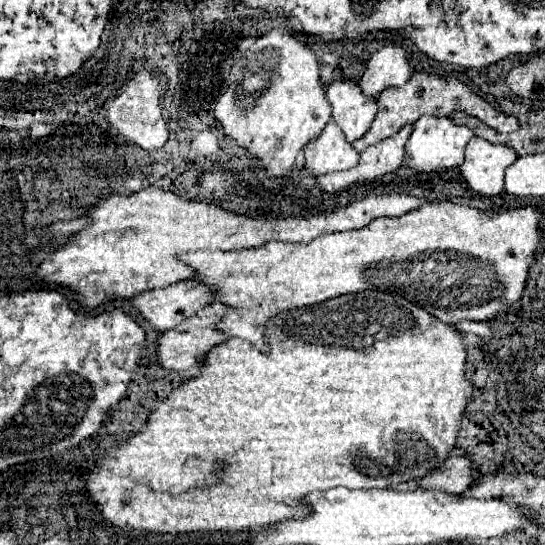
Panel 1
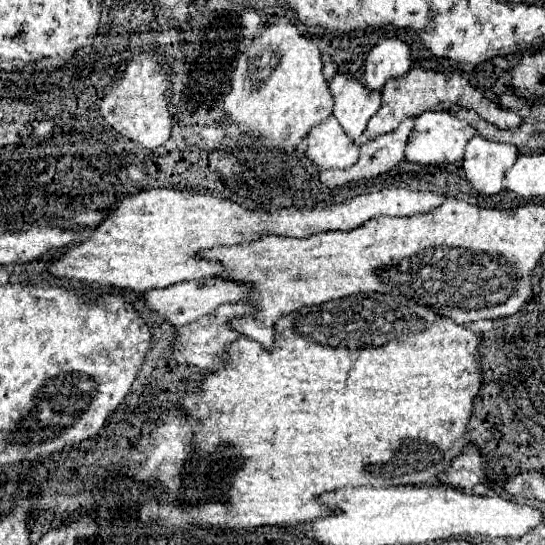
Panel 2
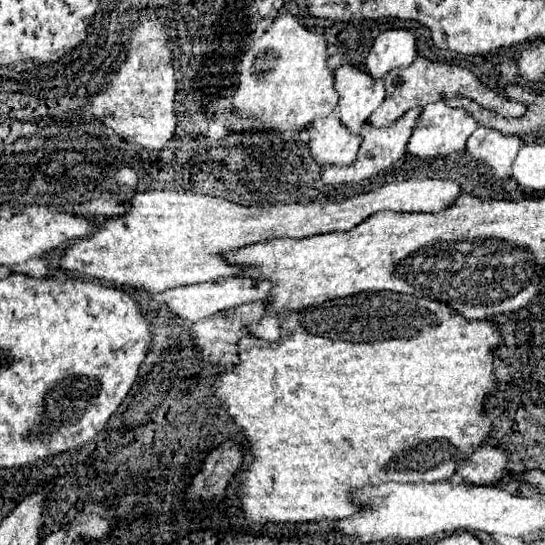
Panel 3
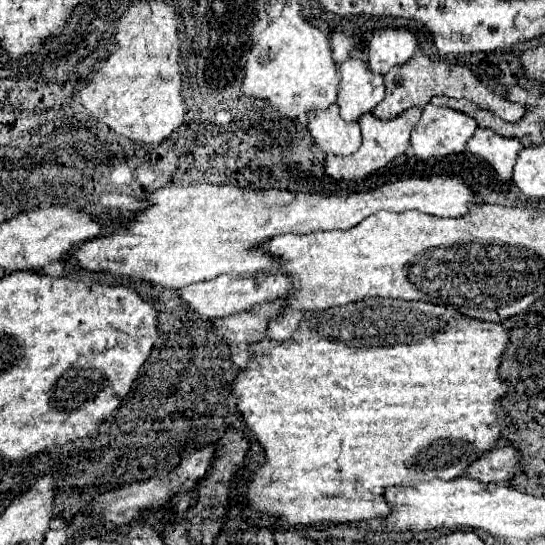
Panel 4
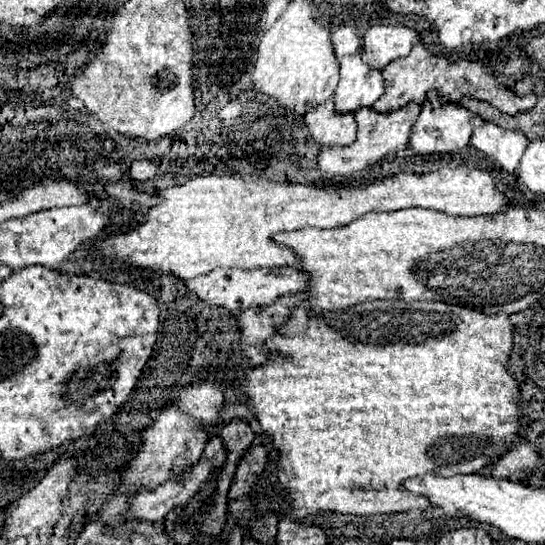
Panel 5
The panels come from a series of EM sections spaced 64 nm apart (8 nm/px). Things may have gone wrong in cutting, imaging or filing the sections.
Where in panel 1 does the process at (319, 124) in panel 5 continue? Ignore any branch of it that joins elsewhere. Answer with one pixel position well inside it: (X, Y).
(330, 152)

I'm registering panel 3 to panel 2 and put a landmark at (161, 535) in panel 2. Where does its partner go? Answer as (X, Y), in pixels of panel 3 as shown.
(161, 536)

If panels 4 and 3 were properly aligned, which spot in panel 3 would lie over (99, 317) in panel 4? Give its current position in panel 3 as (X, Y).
(97, 318)

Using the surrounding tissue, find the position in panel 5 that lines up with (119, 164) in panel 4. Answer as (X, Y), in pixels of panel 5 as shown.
(118, 163)

